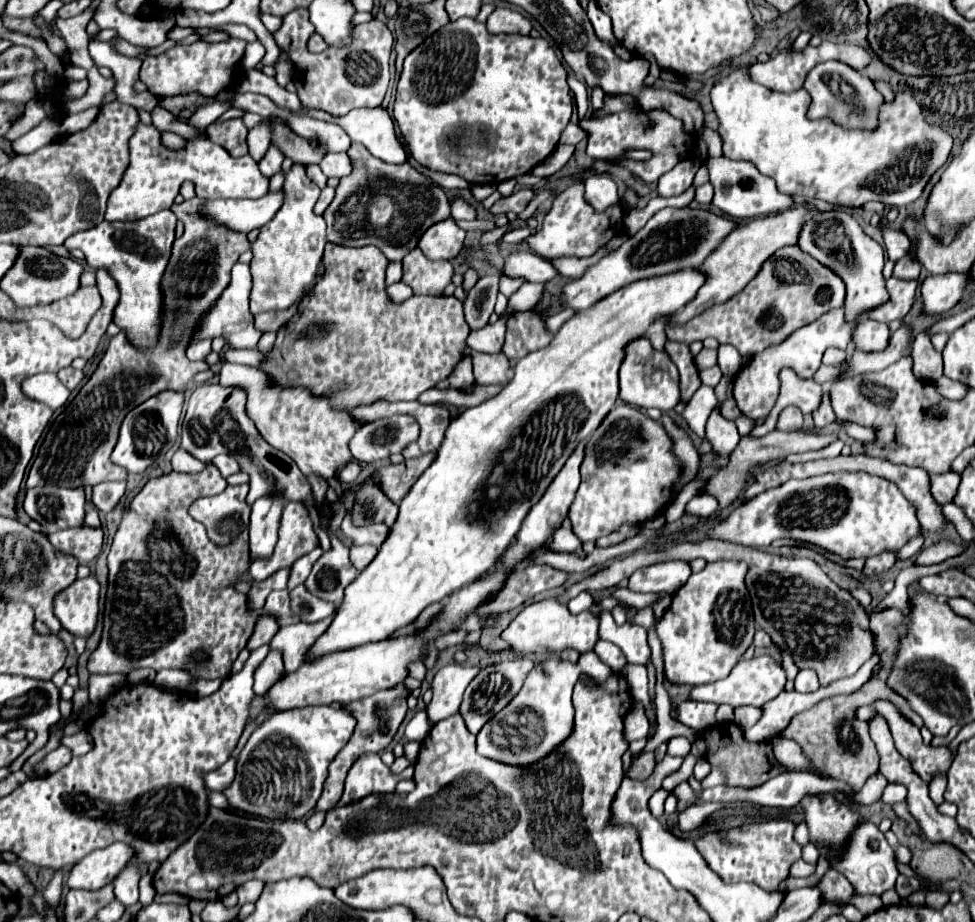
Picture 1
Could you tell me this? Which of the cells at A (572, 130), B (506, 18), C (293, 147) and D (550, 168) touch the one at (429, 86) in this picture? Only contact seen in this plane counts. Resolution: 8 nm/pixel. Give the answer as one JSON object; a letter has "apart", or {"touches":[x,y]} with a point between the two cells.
{"A":{"touches":[563,130]},"B":{"touches":[503,33]},"C":"apart","D":{"touches":[546,157]}}

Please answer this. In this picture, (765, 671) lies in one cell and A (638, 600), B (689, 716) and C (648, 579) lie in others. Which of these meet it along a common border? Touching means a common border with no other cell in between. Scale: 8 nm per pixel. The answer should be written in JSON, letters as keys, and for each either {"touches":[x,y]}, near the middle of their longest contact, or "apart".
{"A":"apart","B":{"touches":[704,701]},"C":"apart"}

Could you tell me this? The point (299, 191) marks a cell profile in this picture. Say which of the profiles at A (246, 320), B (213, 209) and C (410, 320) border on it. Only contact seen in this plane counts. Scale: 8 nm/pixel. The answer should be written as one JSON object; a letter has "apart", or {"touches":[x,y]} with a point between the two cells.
{"A":{"touches":[250,291]},"B":{"touches":[282,203]},"C":{"touches":[307,291]}}

